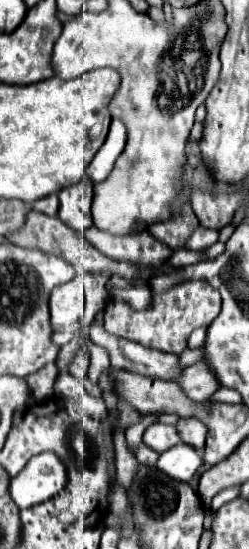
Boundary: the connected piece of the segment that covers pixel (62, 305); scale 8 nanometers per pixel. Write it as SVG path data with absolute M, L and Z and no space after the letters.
M76 276L72 282L52 290L50 296L50 324L54 328L66 328L80 322L84 316L84 284Z

